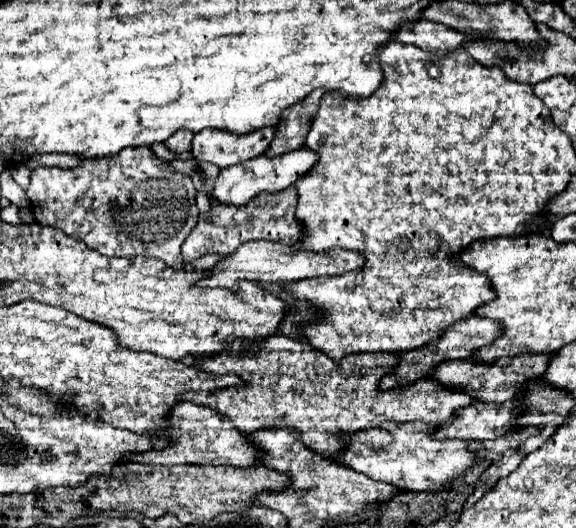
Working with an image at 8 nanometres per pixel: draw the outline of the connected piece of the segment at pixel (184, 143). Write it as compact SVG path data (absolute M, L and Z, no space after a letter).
M178 130L174 136L170 136L170 138L166 140L166 146L168 146L170 152L182 154L182 152L188 152L188 150L190 150L190 146L192 146L192 138L194 138L192 132Z

